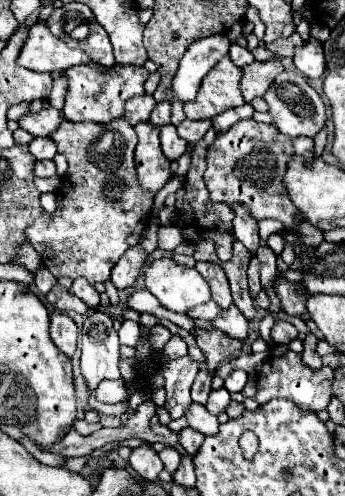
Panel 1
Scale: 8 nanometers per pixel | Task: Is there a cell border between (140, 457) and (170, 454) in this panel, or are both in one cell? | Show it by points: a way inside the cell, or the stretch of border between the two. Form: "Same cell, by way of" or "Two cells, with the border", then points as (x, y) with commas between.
Two cells, with the border (158, 453), (159, 458), (161, 458), (163, 463), (163, 470), (161, 470), (161, 473), (159, 474), (159, 481)

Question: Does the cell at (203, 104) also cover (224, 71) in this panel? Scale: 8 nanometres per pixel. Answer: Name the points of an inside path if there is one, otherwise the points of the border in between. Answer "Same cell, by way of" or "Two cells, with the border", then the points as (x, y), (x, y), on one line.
Same cell, by way of (204, 101)

